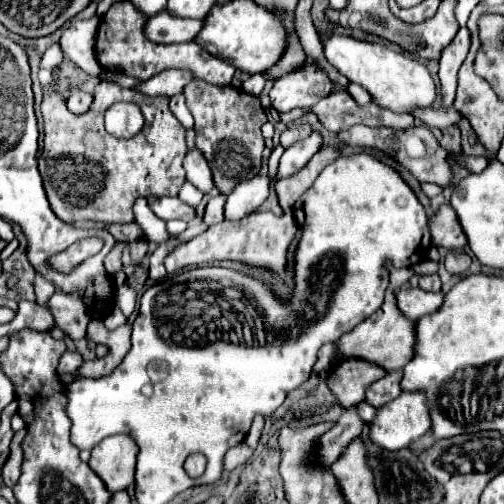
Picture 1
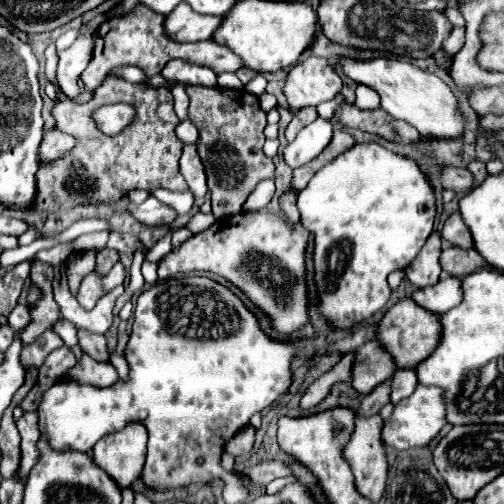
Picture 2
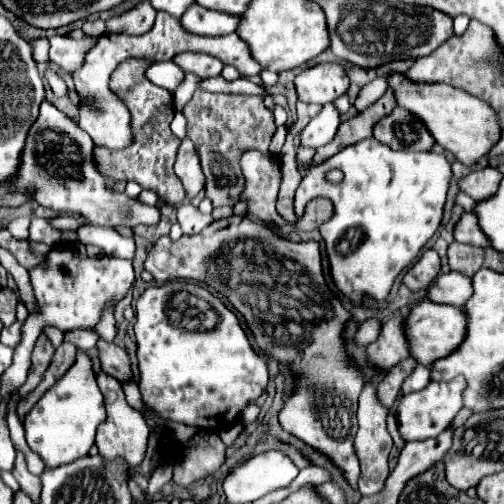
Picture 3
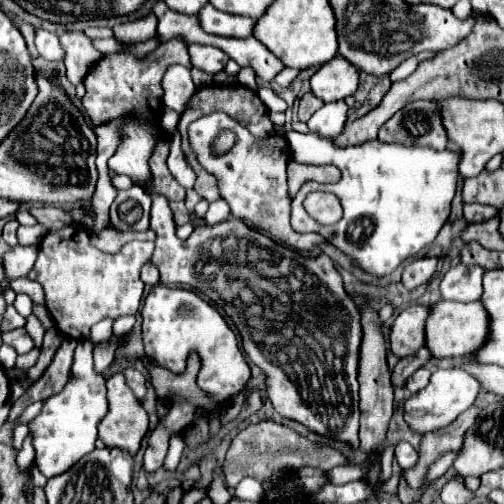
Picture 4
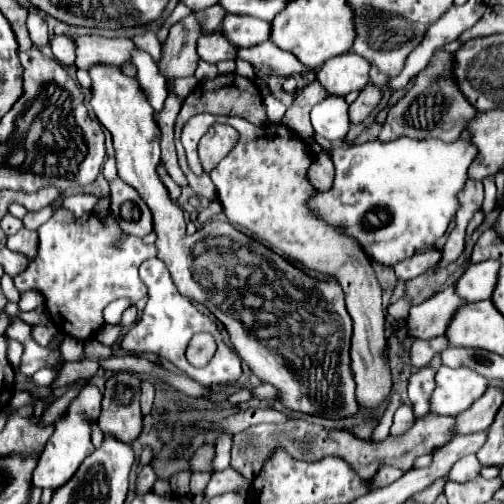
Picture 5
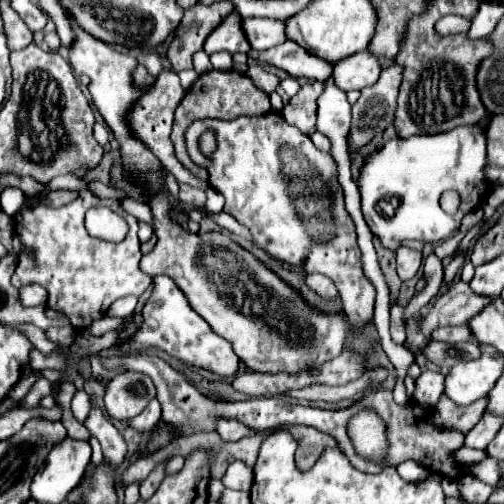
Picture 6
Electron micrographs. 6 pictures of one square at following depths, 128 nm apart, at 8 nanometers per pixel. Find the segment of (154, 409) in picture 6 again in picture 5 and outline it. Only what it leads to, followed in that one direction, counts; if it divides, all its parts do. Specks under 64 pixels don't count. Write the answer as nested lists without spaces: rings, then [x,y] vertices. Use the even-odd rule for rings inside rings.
[[[142,384],[142,414],[148,416],[152,410],[152,402],[154,402],[154,386],[152,384]]]

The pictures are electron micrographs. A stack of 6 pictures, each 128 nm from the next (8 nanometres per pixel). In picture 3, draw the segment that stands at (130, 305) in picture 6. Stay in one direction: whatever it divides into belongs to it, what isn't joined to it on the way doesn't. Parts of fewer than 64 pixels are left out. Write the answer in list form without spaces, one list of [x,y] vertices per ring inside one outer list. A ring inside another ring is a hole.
[[[76,330],[76,332],[66,332],[66,340],[72,340],[80,350],[90,350],[98,342],[98,332],[96,330]]]

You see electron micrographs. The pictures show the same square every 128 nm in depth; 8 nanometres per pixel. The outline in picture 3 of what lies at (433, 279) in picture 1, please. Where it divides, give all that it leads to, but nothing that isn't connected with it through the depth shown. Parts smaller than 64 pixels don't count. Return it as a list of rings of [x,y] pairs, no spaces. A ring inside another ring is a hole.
[[[426,250],[414,262],[414,266],[404,274],[402,282],[410,290],[422,290],[422,288],[428,288],[434,282],[438,272],[440,272],[440,256],[434,250]]]

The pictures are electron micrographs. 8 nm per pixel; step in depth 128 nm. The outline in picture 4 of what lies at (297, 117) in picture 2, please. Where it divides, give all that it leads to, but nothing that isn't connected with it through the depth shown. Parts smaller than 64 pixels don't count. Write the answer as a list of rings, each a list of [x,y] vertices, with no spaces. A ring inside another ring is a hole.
[[[306,92],[302,98],[300,98],[300,108],[298,108],[298,118],[300,122],[306,122],[312,112],[316,112],[316,108],[320,108],[324,102],[320,98],[316,98],[312,92]]]

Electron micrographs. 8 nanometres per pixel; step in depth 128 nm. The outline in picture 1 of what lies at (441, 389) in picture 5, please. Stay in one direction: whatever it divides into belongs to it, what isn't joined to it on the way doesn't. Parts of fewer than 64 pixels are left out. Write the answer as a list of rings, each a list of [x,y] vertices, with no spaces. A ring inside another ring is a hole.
[[[402,392],[396,400],[382,406],[374,422],[370,422],[370,440],[374,440],[384,450],[400,450],[400,448],[408,448],[414,440],[424,436],[430,428],[432,428],[432,418],[430,418],[426,394],[424,392]]]

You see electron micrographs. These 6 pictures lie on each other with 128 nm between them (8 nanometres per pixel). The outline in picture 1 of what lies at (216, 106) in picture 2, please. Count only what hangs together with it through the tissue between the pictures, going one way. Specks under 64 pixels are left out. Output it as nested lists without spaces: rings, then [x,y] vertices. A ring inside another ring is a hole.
[[[192,80],[184,88],[186,104],[194,116],[196,148],[202,150],[212,178],[222,196],[228,196],[240,182],[254,178],[262,168],[264,138],[260,126],[268,120],[260,98],[234,86],[214,86],[204,80]]]

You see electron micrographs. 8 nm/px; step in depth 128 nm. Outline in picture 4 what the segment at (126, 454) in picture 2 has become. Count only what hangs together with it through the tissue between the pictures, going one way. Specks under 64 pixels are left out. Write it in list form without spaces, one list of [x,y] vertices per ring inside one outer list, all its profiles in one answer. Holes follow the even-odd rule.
[[[114,374],[106,388],[110,410],[98,426],[98,436],[110,448],[124,448],[136,454],[148,432],[148,414],[128,388],[124,374]]]

